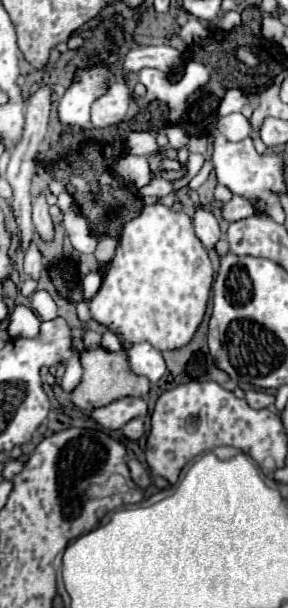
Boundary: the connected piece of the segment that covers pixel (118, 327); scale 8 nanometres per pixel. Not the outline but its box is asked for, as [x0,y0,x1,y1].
[90,204,214,350]

